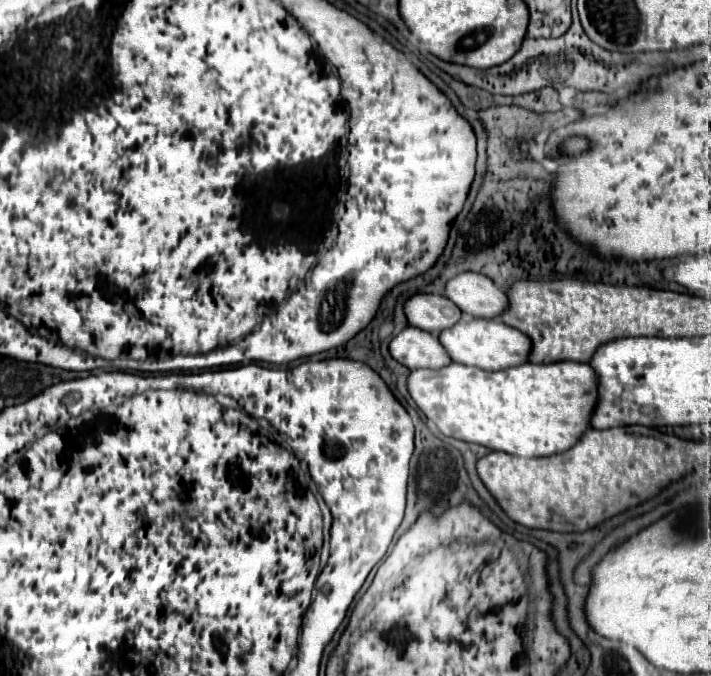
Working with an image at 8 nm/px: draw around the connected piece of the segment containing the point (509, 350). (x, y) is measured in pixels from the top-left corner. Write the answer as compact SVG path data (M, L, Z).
M464 316L456 326L442 330L440 342L454 362L476 366L490 372L506 370L528 362L528 350L532 350L532 342L528 342L528 338L524 338L524 334L520 334L518 330L512 330L512 326L506 326L504 322L498 320L484 320L470 316Z

